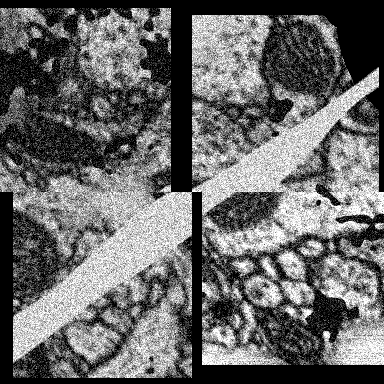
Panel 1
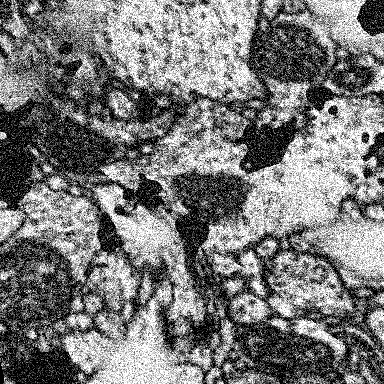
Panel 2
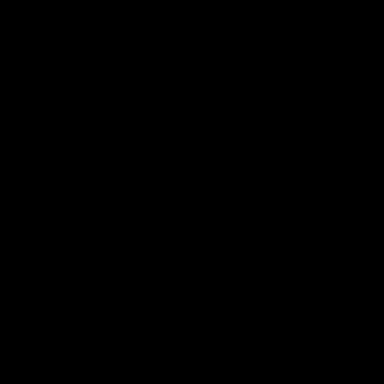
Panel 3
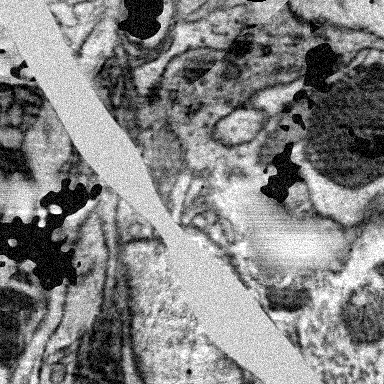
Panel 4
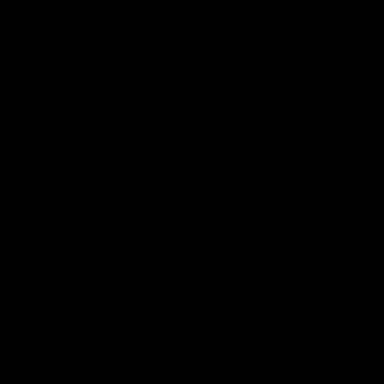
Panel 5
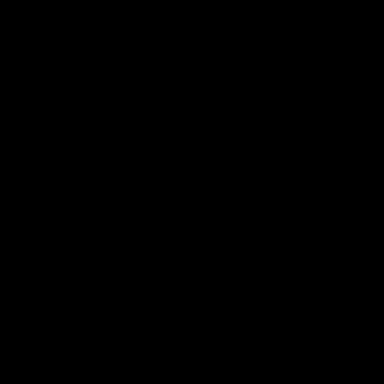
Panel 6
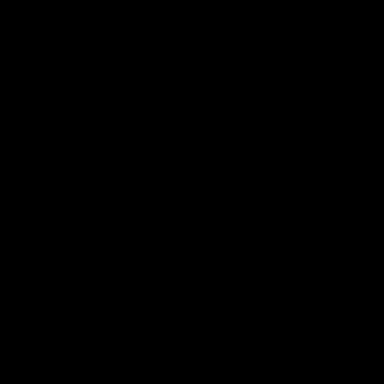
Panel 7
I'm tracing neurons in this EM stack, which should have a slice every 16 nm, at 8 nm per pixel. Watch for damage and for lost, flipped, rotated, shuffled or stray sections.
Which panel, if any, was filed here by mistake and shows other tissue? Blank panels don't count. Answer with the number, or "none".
4

